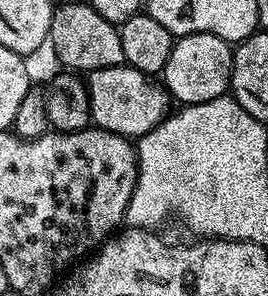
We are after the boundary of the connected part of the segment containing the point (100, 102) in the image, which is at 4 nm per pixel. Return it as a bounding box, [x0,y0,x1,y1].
[89,66,172,138]

